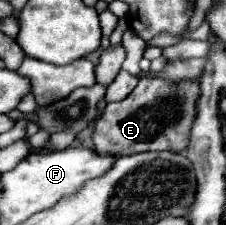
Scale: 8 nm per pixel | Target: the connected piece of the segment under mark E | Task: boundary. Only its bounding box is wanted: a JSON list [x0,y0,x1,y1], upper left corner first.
[94,78,200,158]

